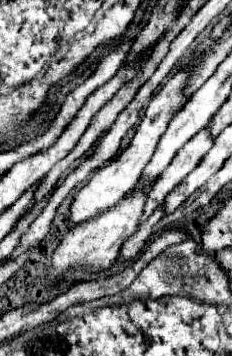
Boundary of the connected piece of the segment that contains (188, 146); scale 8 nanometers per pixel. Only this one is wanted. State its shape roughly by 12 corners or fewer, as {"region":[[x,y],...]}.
{"region":[[204,128],[178,150],[156,178],[144,220],[214,146]]}

